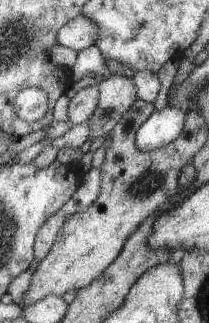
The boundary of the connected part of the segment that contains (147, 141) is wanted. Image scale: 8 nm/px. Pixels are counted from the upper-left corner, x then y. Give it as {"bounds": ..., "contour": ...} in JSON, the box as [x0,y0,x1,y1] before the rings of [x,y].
{"bounds":[135,105,188,151],"contour":[[[166,105],[139,126],[135,144],[142,151],[155,151],[172,144],[184,132],[187,116],[188,112],[180,106]]]}

